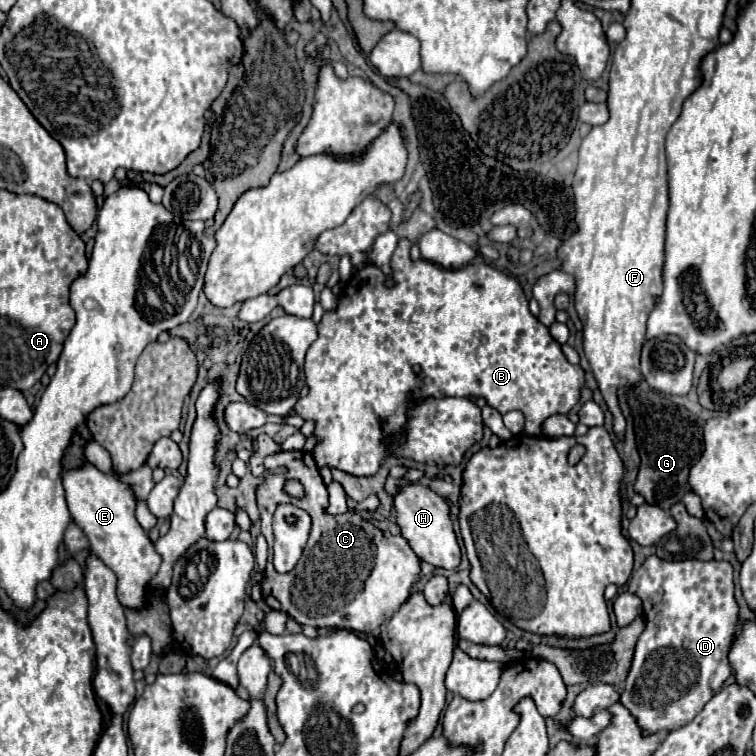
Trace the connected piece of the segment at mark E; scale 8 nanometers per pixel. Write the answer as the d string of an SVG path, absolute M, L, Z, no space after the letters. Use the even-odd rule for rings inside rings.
M86 463L82 469L64 471L64 489L72 519L88 535L92 551L118 577L118 601L126 609L142 609L148 599L148 579L156 575L160 567L160 555L156 553L148 533L136 521L136 499L132 491L112 475L100 473L90 463Z

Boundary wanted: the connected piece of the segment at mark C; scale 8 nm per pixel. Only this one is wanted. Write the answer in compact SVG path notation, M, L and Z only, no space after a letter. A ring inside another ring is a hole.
M280 451L268 455L264 459L264 465L268 469L286 467L286 473L272 473L270 477L264 477L256 487L256 499L262 517L262 535L265 536L269 548L266 573L260 583L266 605L270 609L288 613L300 625L310 625L316 629L330 627L356 633L372 633L380 625L388 623L390 617L398 611L398 607L408 599L410 589L416 583L420 571L420 559L412 553L410 545L400 535L384 533L352 511L346 511L344 515L324 515L324 509L328 505L328 491L310 453ZM286 479L298 479L304 485L306 497L302 501L292 499L282 491ZM280 503L292 503L308 511L308 515L312 517L312 531L304 549L304 561L300 561L290 573L284 575L274 569L272 551L272 515ZM348 561L364 561L372 563L372 567L352 567L352 571L346 573ZM332 575L336 575L336 579L332 579Z

